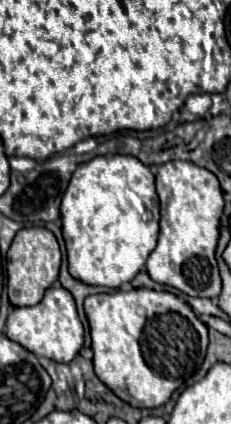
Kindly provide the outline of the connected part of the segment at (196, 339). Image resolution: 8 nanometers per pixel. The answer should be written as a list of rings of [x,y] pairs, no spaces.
[[[146,287],[130,291],[114,291],[90,295],[84,301],[86,317],[90,323],[92,351],[94,351],[94,371],[98,379],[112,389],[122,401],[134,407],[160,407],[172,393],[188,379],[192,369],[196,371],[206,355],[208,347],[208,327],[194,315],[192,307],[168,291],[154,291]]]

